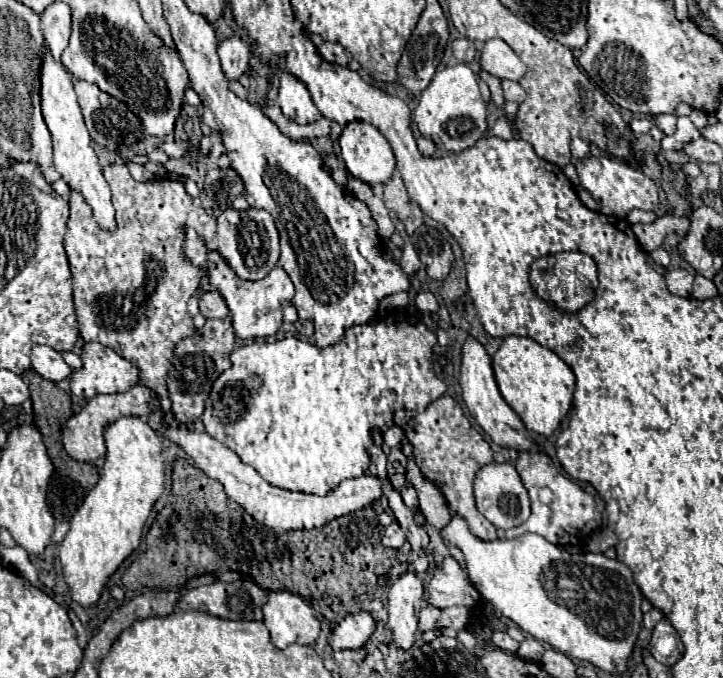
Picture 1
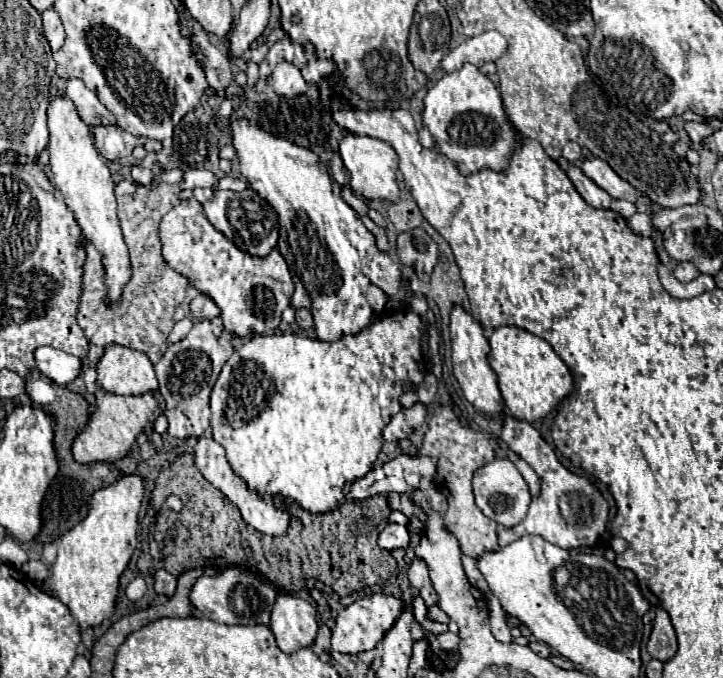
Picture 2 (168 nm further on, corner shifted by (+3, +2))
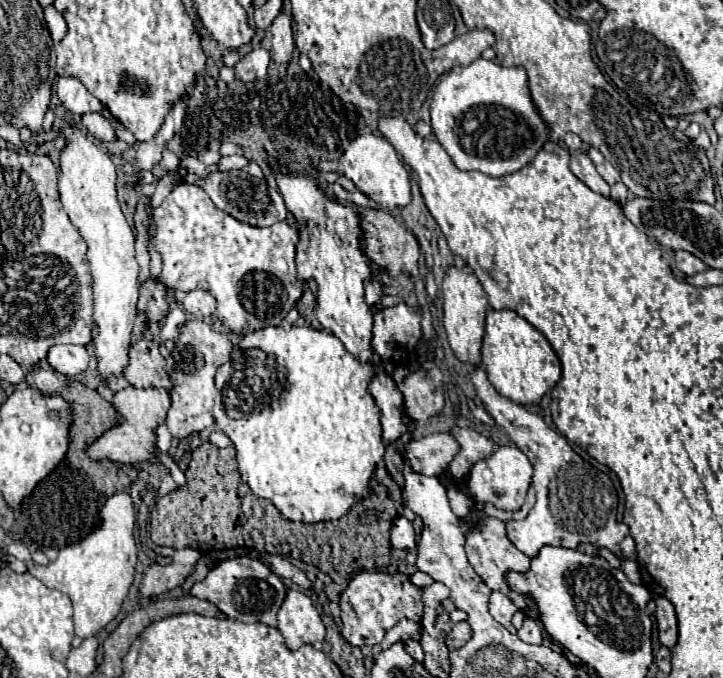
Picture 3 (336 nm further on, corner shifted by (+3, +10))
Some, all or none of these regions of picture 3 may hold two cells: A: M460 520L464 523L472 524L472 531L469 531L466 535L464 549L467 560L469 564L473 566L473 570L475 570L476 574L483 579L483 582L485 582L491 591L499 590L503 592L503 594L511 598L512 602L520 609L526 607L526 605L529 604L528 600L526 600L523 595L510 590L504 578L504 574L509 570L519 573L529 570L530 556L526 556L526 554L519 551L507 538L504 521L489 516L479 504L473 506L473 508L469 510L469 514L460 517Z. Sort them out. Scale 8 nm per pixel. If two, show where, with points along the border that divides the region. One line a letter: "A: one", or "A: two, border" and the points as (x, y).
A: one

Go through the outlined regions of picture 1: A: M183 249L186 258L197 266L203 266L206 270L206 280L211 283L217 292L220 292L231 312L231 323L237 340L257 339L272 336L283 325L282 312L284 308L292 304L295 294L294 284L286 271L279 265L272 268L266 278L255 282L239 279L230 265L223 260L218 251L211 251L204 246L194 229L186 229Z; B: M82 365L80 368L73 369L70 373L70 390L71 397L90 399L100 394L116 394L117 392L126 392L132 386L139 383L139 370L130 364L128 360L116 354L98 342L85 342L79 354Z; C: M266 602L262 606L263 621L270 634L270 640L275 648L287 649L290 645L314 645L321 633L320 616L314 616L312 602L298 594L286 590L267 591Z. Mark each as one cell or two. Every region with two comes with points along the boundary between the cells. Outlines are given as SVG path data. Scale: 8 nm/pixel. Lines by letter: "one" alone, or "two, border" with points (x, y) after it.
A: one
B: one
C: one

